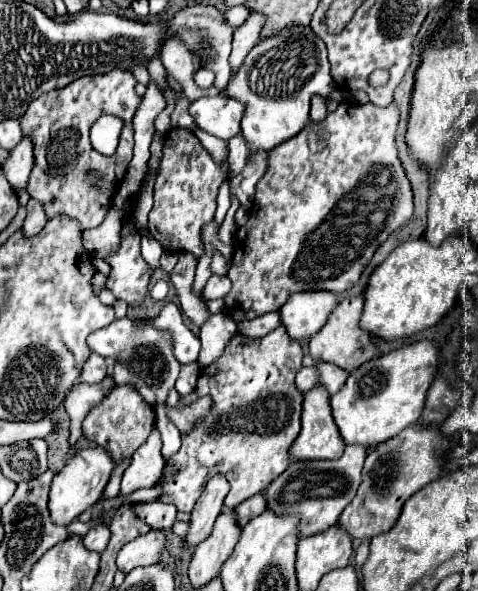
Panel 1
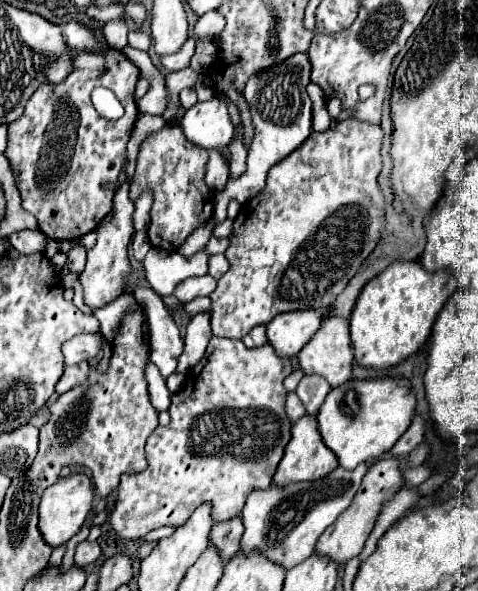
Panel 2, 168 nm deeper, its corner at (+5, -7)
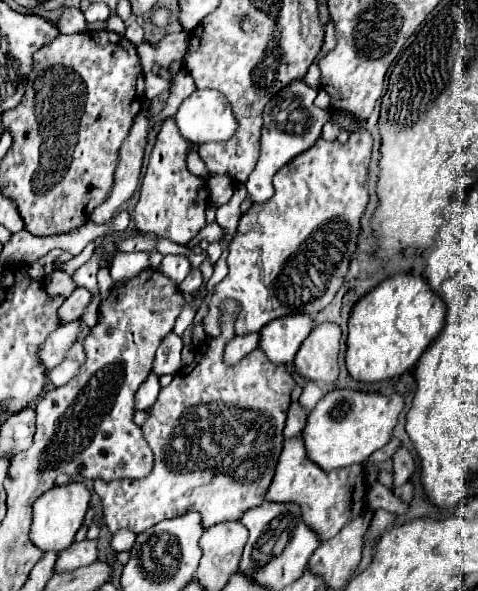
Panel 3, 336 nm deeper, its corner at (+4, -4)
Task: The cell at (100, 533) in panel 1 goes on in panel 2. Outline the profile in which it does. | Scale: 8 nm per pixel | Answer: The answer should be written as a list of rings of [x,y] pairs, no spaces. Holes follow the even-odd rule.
[[[81,541],[75,551],[75,565],[87,567],[101,557],[101,547],[97,541]]]

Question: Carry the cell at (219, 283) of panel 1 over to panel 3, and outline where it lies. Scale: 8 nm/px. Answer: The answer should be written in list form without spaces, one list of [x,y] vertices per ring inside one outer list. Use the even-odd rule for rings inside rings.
[[[192,268],[190,274],[180,282],[178,288],[180,288],[184,294],[194,294],[200,286],[202,286],[202,272],[200,272],[198,268]]]

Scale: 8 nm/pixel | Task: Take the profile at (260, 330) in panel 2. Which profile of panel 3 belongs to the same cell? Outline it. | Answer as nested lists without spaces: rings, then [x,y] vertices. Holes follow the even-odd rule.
[[[256,332],[250,336],[236,336],[224,348],[224,362],[238,364],[244,356],[248,356],[256,348],[258,348],[258,334]]]

